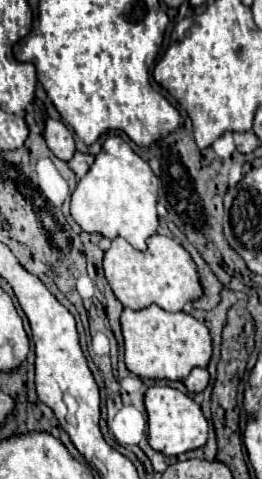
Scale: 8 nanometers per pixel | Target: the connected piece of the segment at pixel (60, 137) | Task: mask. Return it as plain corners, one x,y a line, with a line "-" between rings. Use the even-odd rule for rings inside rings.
48,119
46,129
44,129
44,139
48,143
48,149
62,161
70,161
76,153
74,147
74,137
68,131
68,127
62,121

